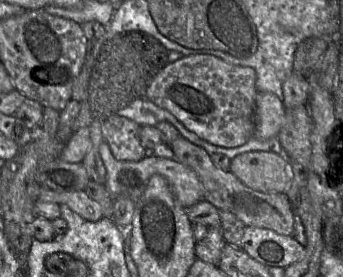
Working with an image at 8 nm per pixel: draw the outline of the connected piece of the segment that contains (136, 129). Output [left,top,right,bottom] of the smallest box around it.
[102,114,148,161]

